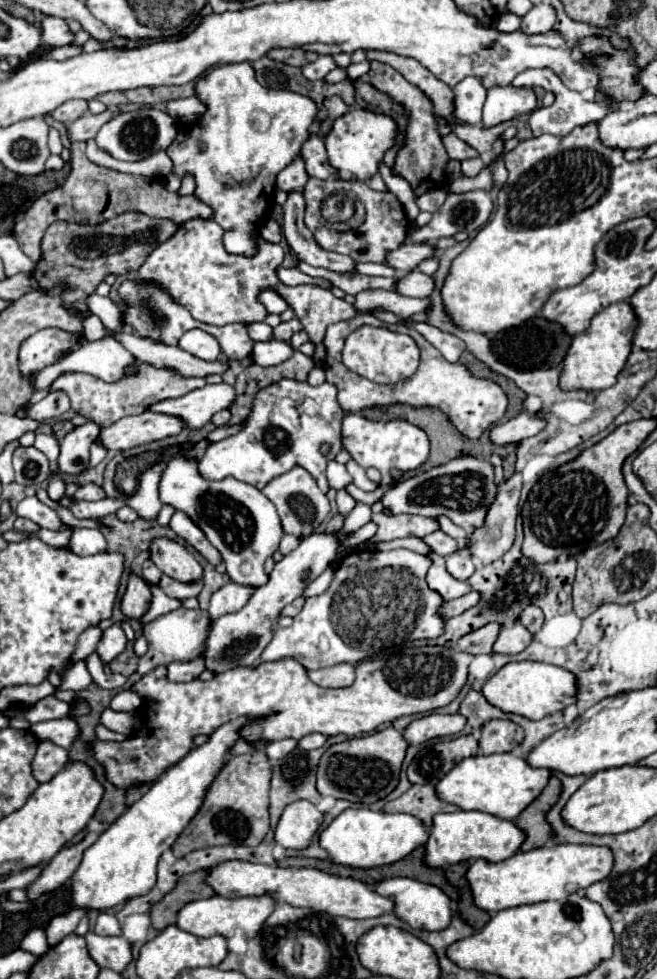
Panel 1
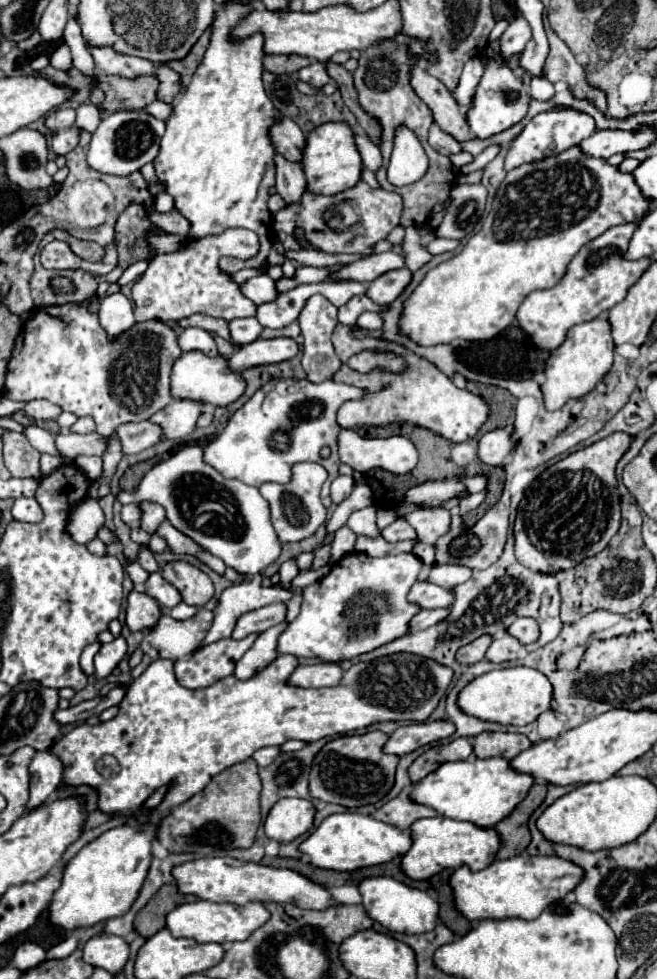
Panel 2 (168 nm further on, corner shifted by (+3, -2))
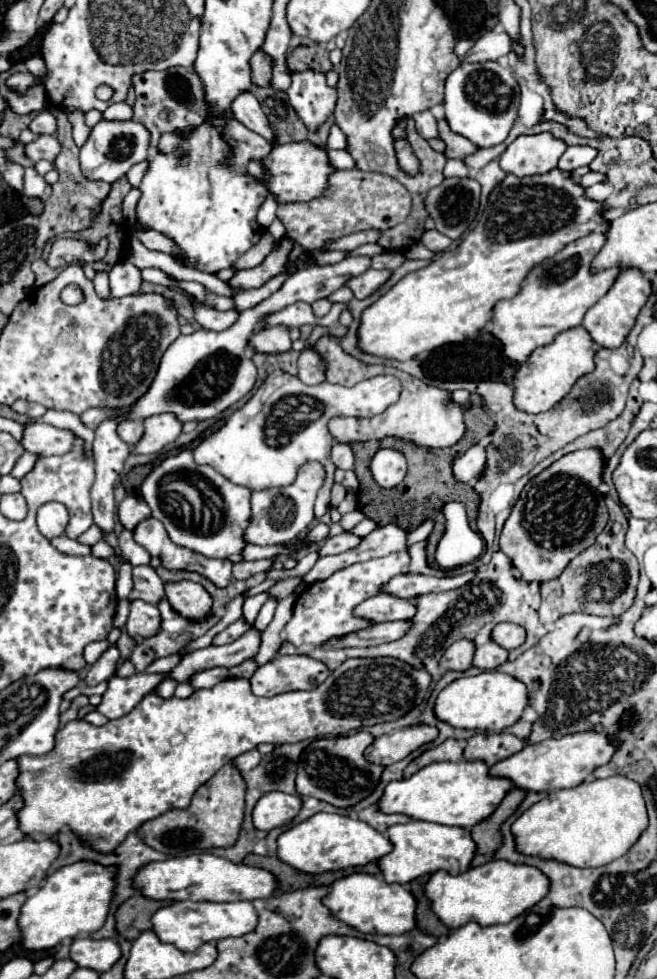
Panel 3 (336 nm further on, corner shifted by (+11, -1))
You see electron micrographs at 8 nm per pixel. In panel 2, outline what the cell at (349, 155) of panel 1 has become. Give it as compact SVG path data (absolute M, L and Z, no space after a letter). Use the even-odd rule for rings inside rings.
M345 121L319 125L309 133L305 157L303 157L303 171L307 177L307 189L313 193L335 195L349 187L353 187L361 179L361 157L357 157L357 149L353 149L353 127Z

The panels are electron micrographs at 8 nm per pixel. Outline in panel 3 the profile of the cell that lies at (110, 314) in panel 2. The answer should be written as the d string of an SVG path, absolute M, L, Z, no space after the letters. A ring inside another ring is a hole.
M97 272L95 278L93 278L93 284L95 284L95 290L101 298L109 298L109 278L107 278L107 272Z

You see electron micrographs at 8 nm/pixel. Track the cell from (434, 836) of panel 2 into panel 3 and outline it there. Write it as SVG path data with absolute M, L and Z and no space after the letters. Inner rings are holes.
M409 820L405 824L395 824L387 830L387 838L393 844L393 852L379 860L379 868L383 880L387 884L407 884L423 874L433 874L437 870L445 870L449 874L465 872L475 854L475 842L469 830L457 826L441 826L433 822Z

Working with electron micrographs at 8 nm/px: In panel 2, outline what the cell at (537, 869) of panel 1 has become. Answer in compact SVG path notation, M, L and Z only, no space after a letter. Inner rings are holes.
M521 853L505 861L493 861L483 871L471 871L469 867L459 867L449 885L455 893L457 909L469 919L505 919L505 917L521 917L535 919L547 905L557 899L563 899L569 891L573 891L585 877L585 871L573 861L565 861L557 855L529 855Z

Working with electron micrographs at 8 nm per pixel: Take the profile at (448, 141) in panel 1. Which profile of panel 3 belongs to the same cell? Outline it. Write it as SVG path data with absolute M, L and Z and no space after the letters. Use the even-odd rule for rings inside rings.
M429 110L413 114L413 120L415 120L415 126L417 126L417 132L423 138L435 138L437 136L437 118Z

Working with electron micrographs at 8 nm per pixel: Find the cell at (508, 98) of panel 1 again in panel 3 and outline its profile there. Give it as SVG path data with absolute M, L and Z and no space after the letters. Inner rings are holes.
M461 62L445 80L445 120L451 132L465 136L479 148L489 148L503 142L517 118L521 88L515 74L497 62L467 64Z

